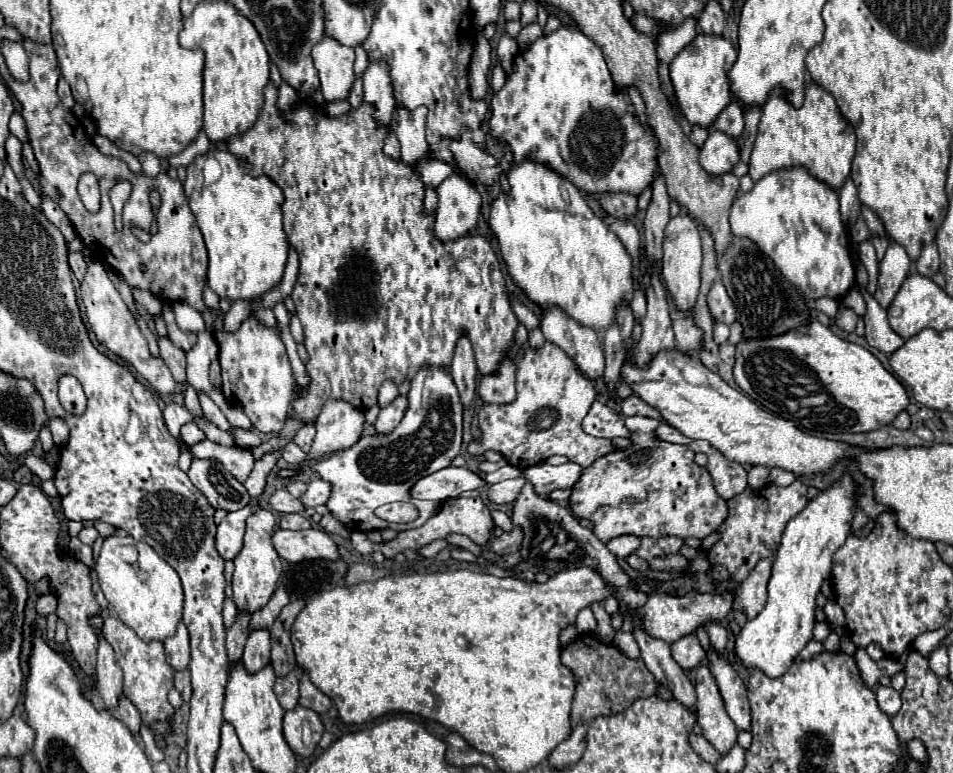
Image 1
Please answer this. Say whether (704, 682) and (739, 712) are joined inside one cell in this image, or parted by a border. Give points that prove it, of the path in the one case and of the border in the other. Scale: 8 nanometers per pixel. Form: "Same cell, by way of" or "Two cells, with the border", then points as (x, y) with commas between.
Two cells, with the border (707, 662), (717, 681), (727, 714), (729, 714), (729, 718), (737, 726), (738, 731)

